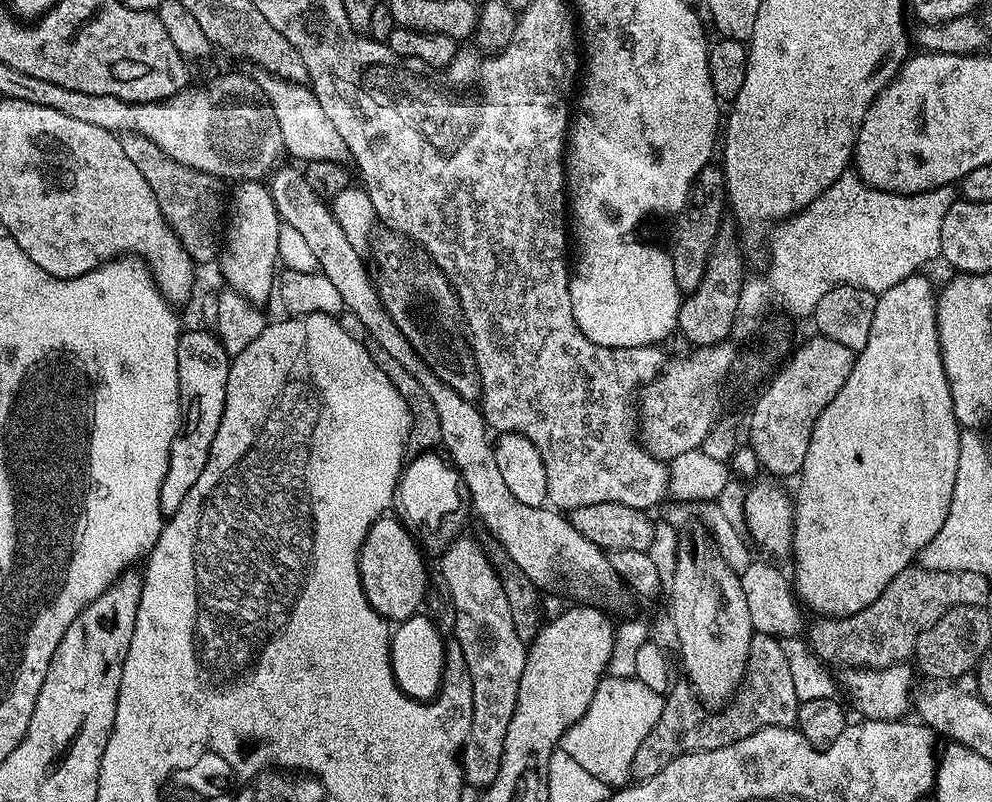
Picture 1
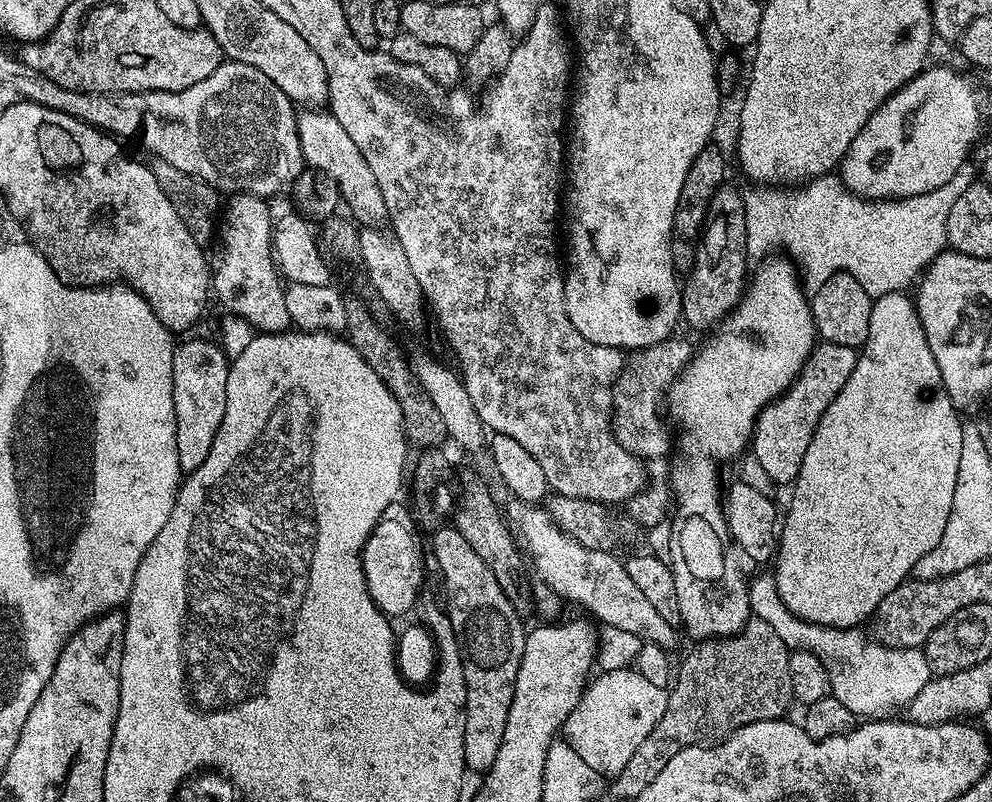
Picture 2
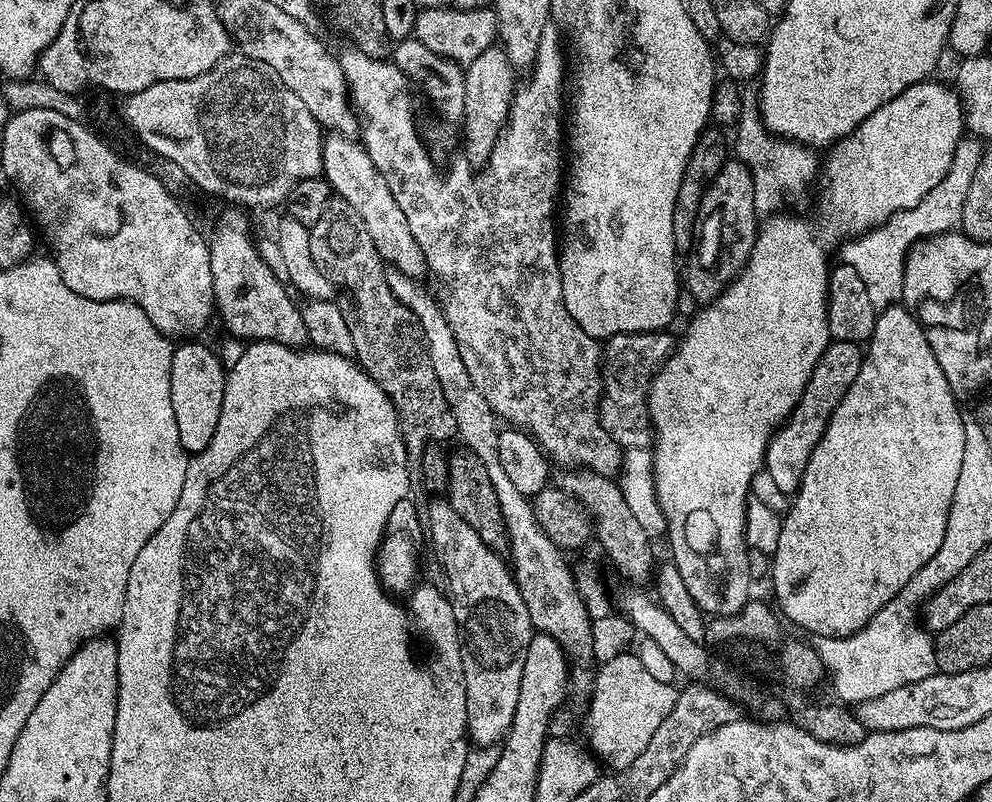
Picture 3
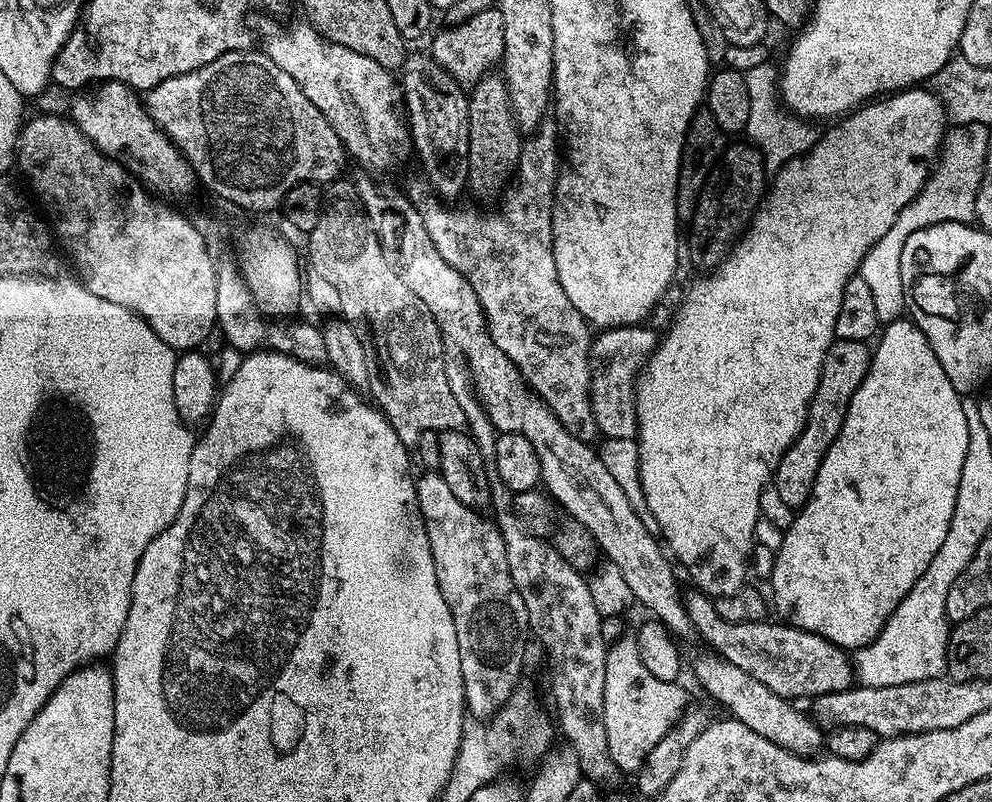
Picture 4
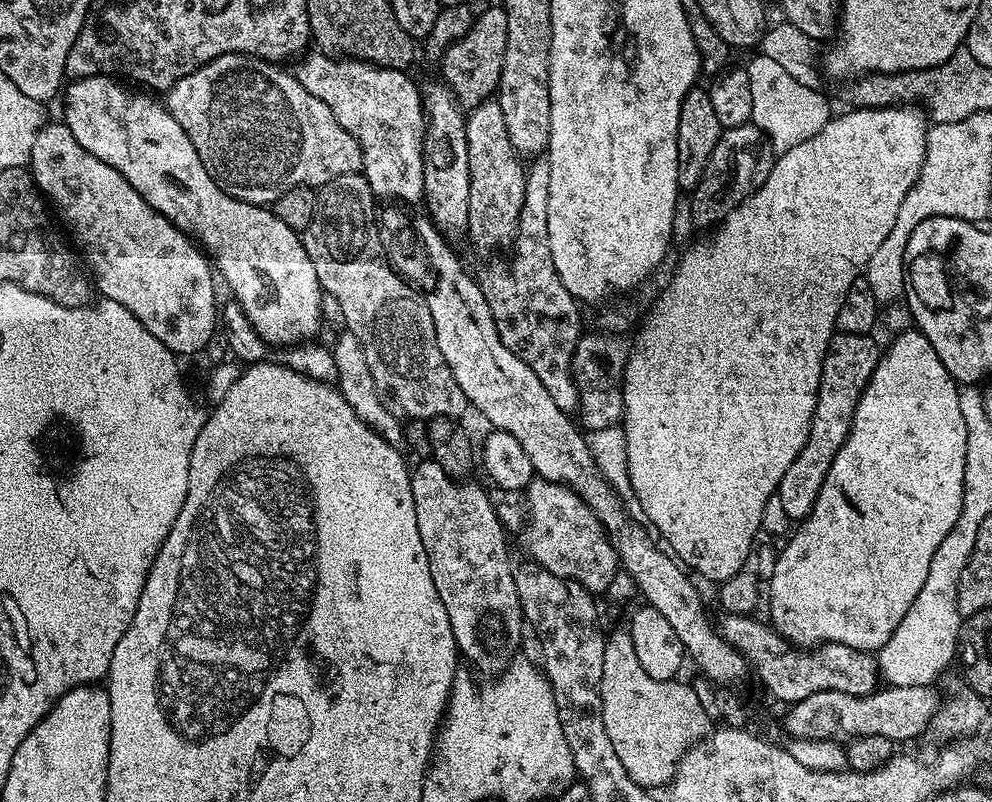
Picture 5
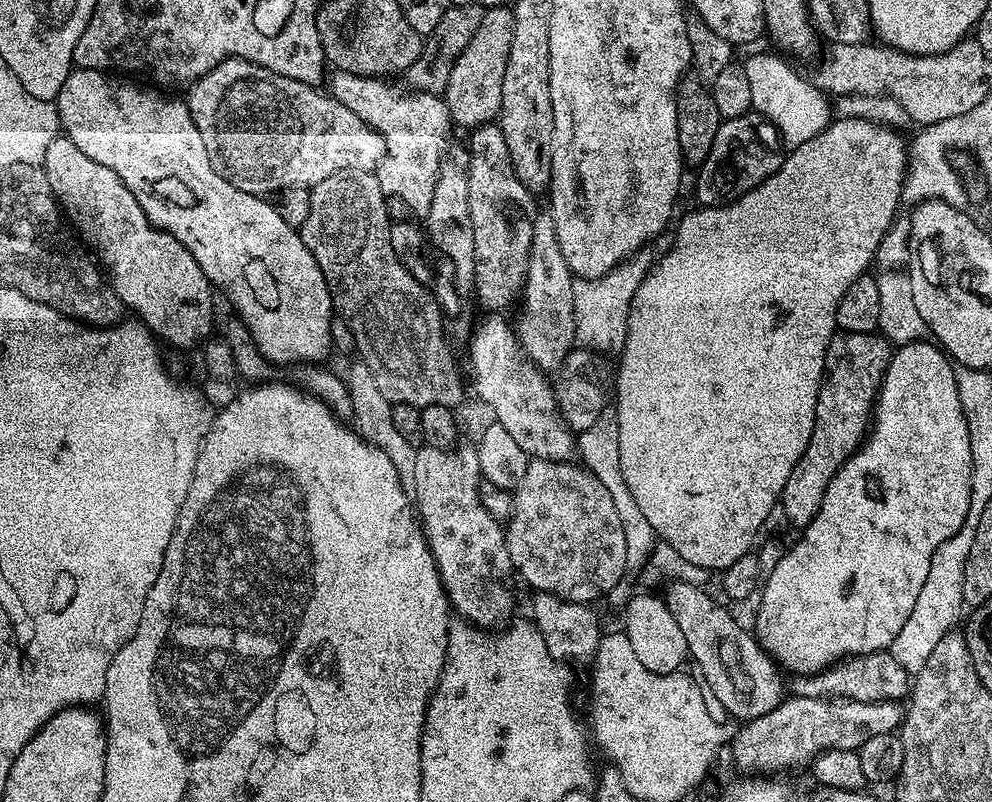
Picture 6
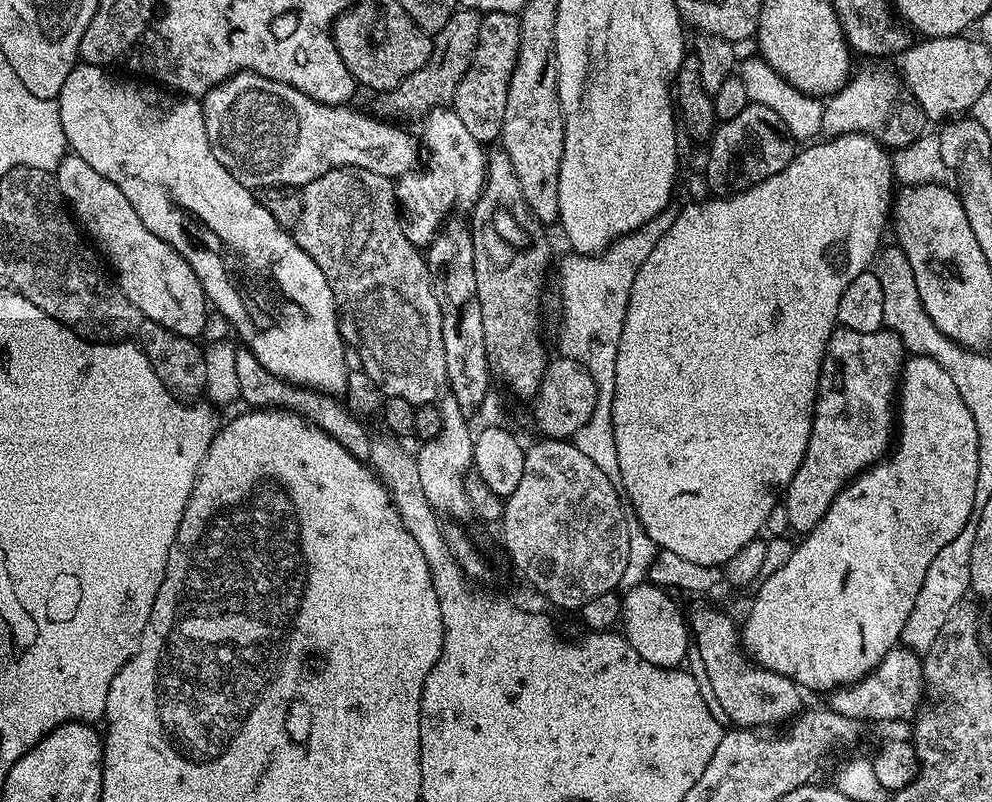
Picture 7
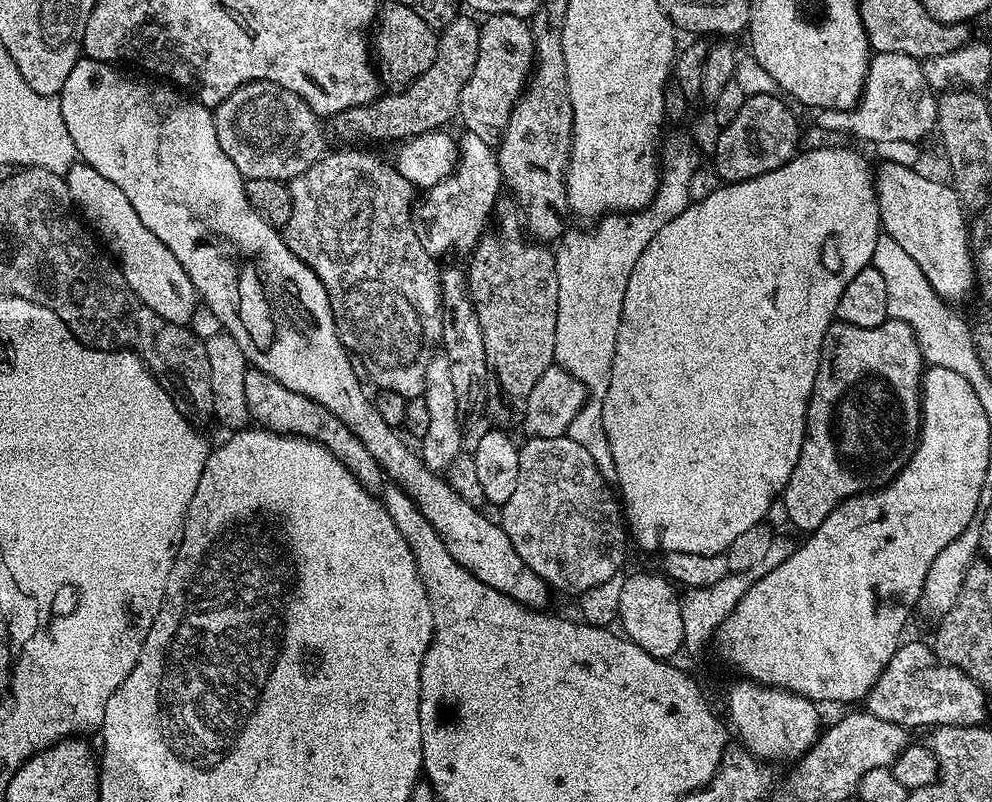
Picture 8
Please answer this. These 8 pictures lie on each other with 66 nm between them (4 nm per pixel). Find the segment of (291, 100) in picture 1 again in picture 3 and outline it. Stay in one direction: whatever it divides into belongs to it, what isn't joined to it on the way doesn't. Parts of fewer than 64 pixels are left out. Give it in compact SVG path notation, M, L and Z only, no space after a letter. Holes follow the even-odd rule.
M325 135L322 175L332 185L333 193L339 199L350 202L350 206L354 206L385 265L413 278L425 275L424 255L418 242L414 242L414 234L410 234L410 222L406 222L406 214L402 214L398 202L394 202L394 194L390 194L390 186L386 186L386 178L382 178L378 166L370 162L370 154L363 143L357 142L351 136Z

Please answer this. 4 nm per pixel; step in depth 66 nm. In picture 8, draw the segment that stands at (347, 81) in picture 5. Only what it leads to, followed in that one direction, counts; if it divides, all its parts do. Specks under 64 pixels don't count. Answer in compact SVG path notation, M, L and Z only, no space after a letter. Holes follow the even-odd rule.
M465 131L458 140L458 159L451 174L423 193L424 201L417 203L414 216L417 221L428 220L428 225L417 223L415 230L424 241L424 249L433 258L440 258L451 248L471 250L489 227L488 215L502 193L500 167L493 145L482 142L478 134Z

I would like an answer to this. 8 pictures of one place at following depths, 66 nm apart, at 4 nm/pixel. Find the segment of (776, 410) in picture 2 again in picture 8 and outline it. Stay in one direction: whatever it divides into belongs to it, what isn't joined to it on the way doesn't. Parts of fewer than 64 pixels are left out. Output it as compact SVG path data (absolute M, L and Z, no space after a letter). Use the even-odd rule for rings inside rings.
M888 319L882 326L863 328L839 322L826 330L818 374L814 378L814 390L808 403L806 430L802 442L802 454L798 454L798 466L790 474L790 482L784 487L782 499L786 502L789 525L811 534L843 500L862 492L883 488L891 484L907 464L920 439L920 382L926 365L924 354L914 330L901 320Z

